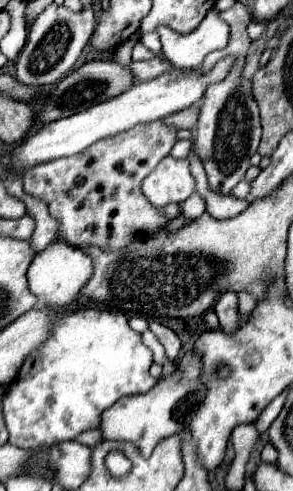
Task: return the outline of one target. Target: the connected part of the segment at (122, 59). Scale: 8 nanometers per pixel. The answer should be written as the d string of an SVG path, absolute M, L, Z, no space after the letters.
M134 34L134 36L130 36L124 44L120 44L118 46L118 50L116 50L116 60L122 64L122 66L126 66L126 64L130 64L130 52L132 52L132 46L138 42L138 34Z

